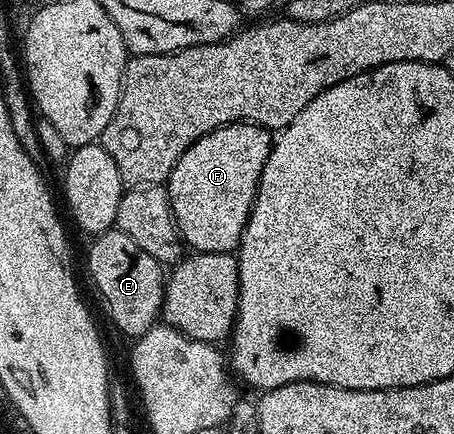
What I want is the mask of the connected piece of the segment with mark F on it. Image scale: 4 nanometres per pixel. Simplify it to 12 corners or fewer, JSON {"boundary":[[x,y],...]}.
{"boundary":[[234,121],[167,188],[190,250],[240,245],[274,140]]}

